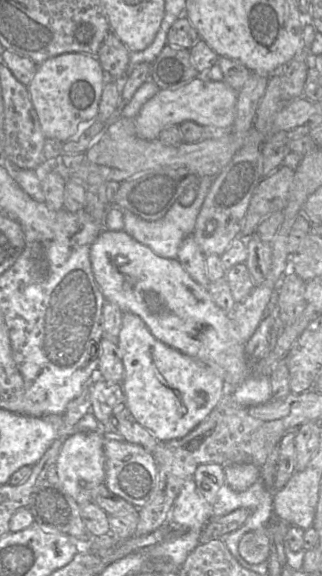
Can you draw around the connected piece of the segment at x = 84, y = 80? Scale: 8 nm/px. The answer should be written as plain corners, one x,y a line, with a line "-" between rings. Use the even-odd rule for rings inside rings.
64,53
38,65
27,86
32,105
46,139
62,143
76,137
98,117
99,102
107,80
98,59
83,53

